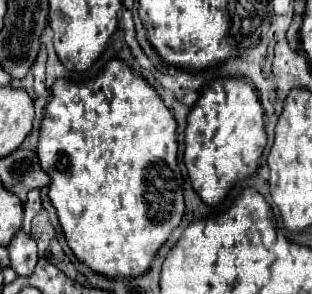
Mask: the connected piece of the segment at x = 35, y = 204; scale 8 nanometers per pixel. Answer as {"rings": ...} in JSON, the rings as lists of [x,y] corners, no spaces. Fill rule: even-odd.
{"rings":[[[30,191],[28,193],[28,201],[24,205],[24,231],[31,232],[32,219],[40,213],[42,209],[42,201],[40,201],[40,191]]]}

